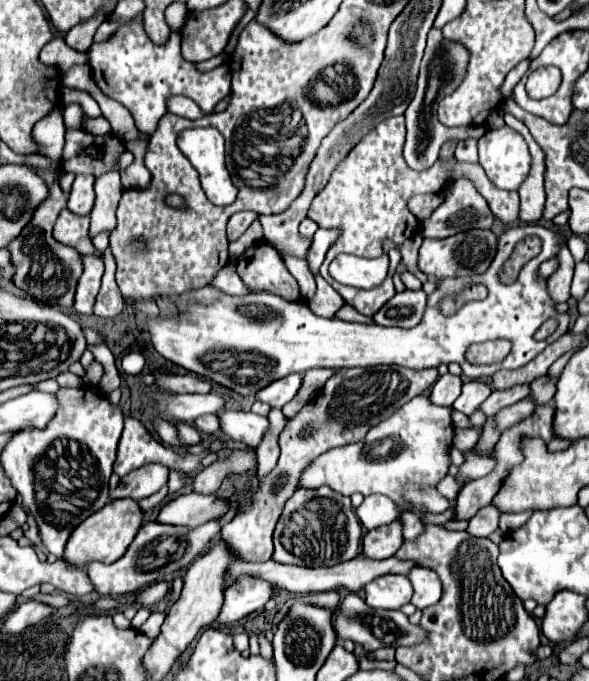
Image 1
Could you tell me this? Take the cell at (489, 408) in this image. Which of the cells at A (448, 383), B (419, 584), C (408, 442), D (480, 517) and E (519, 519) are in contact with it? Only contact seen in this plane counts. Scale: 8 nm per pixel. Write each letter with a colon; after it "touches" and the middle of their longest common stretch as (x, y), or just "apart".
A: apart
B: apart
C: apart
D: apart
E: apart

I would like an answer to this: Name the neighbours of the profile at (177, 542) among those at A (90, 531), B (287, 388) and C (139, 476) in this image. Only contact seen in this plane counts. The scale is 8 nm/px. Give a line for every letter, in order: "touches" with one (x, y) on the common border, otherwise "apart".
A: touches (121, 556)
B: apart
C: apart

